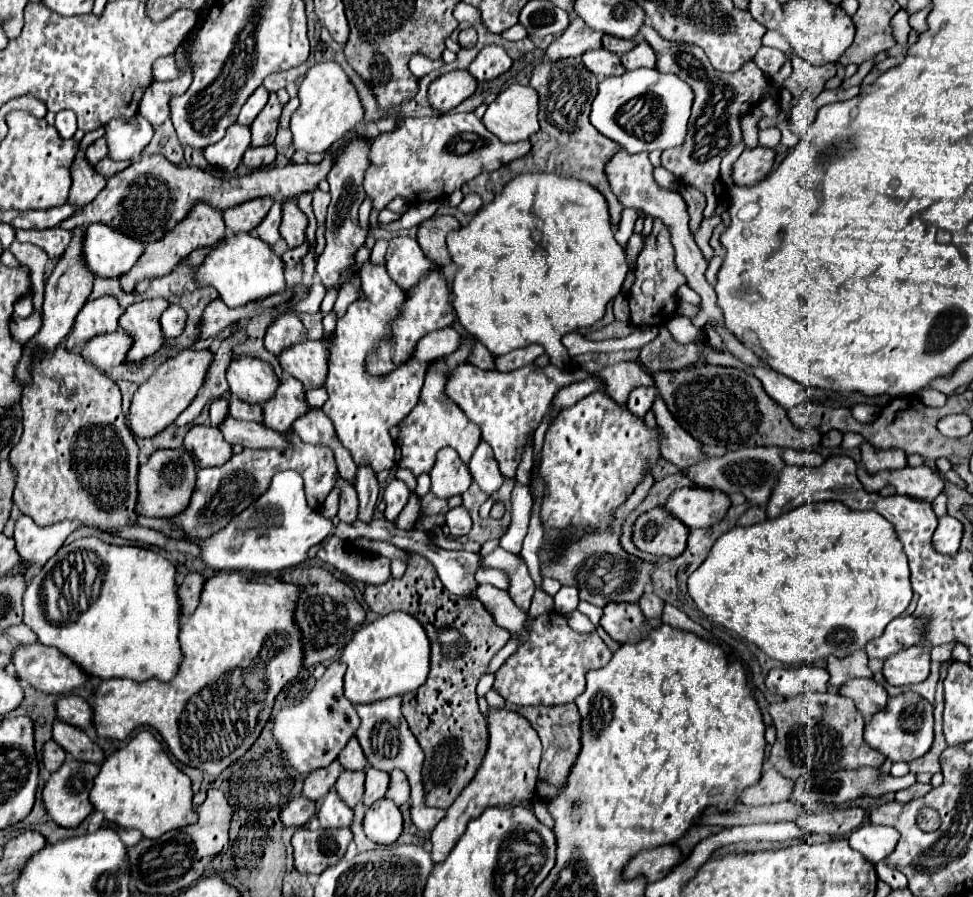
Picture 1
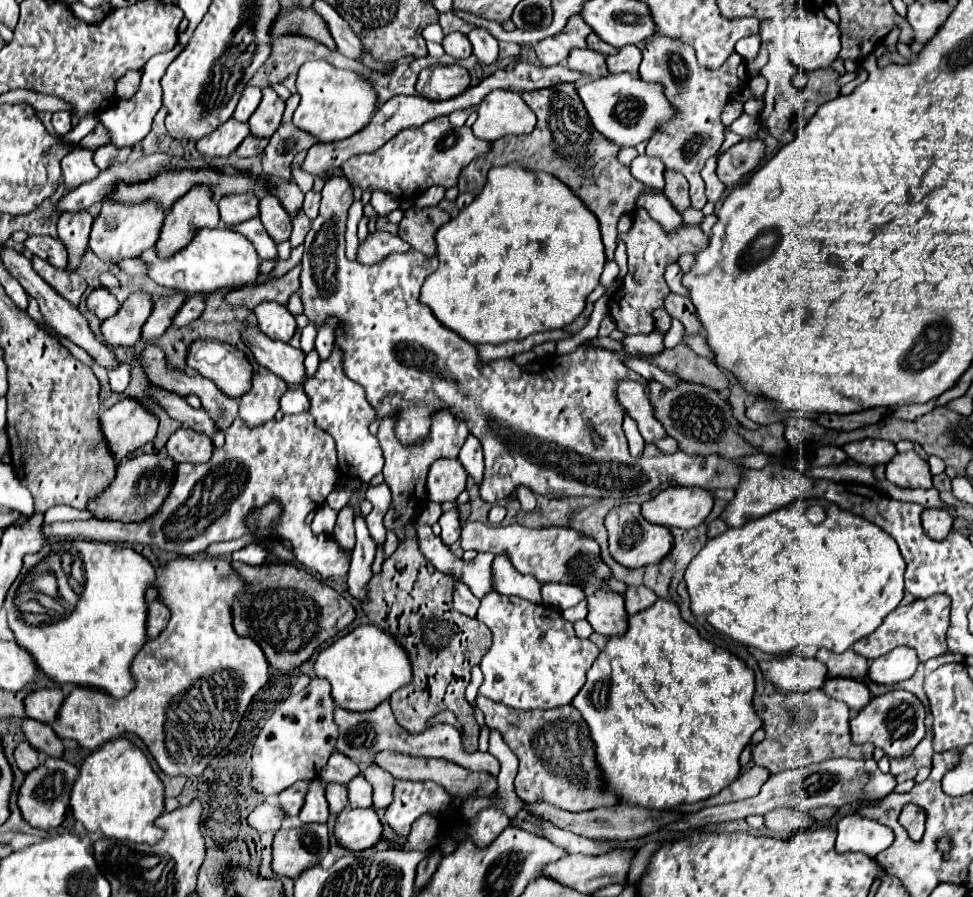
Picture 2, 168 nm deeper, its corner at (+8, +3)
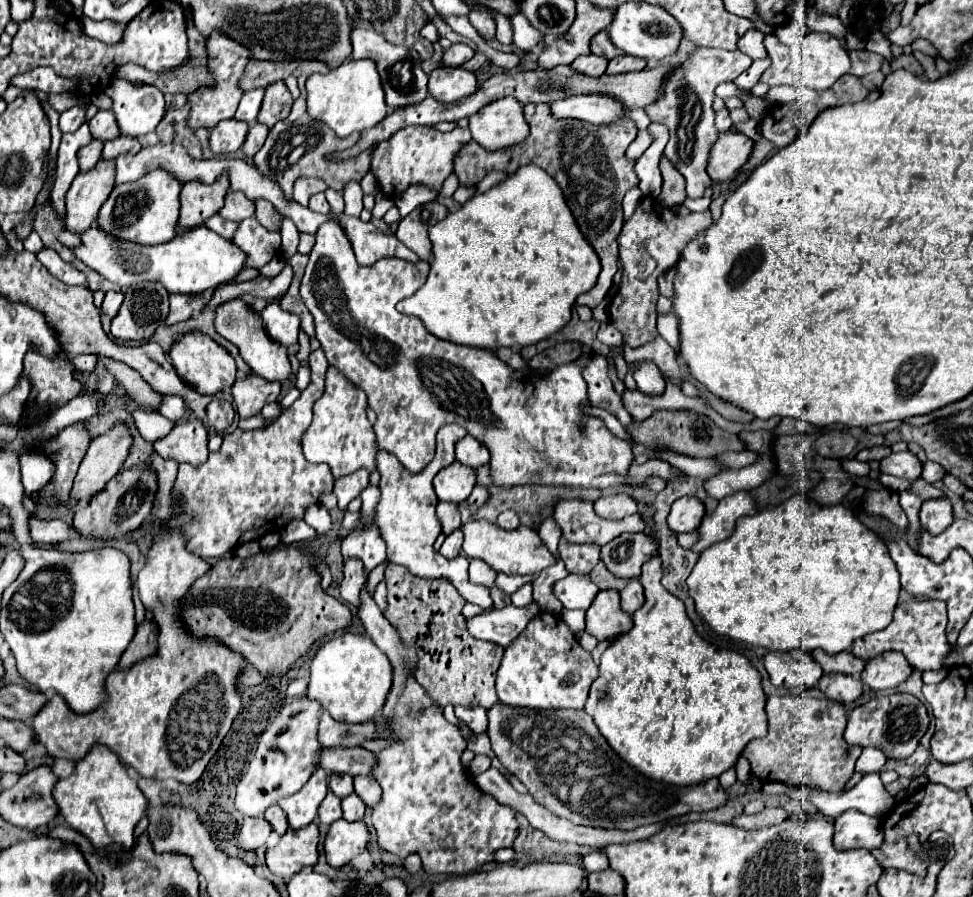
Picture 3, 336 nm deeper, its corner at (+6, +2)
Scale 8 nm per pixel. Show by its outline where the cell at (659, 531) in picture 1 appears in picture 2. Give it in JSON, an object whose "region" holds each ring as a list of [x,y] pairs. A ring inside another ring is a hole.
{"region":[[[626,503],[626,505],[614,507],[604,517],[604,525],[606,525],[606,531],[608,531],[610,555],[614,557],[614,561],[618,561],[626,569],[636,569],[636,567],[646,567],[646,565],[658,563],[672,549],[670,531],[662,525],[646,523],[646,519],[642,519],[642,515],[640,515],[640,505],[636,505],[636,503]]]}

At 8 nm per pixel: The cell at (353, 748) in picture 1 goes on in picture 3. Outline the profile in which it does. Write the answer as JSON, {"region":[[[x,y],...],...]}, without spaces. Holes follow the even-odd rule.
{"region":[[[330,774],[328,784],[338,798],[346,798],[354,792],[354,778],[350,774]]]}

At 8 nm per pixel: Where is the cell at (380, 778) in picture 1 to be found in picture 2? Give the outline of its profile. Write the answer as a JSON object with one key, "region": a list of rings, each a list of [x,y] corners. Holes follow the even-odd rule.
{"region":[[[364,775],[354,777],[348,785],[348,799],[352,809],[366,809],[372,807],[372,787],[364,781]]]}

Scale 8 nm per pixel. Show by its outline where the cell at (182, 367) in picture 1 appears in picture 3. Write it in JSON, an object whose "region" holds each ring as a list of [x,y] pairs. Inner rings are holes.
{"region":[[[116,422],[114,428],[104,432],[102,436],[90,442],[90,448],[80,464],[80,470],[74,478],[72,498],[74,500],[90,500],[98,490],[106,486],[106,482],[120,472],[130,448],[132,434],[124,422]]]}

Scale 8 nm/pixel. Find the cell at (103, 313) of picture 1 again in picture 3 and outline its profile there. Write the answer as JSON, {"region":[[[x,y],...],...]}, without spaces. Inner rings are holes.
{"region":[[[106,292],[104,296],[104,302],[102,302],[102,312],[110,318],[114,318],[120,310],[120,304],[124,300],[124,294],[122,292]]]}

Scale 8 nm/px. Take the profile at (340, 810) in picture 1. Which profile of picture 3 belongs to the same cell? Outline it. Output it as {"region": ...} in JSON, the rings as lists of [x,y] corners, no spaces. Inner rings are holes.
{"region":[[[320,768],[316,770],[316,774],[312,774],[312,778],[304,784],[302,790],[298,790],[288,798],[282,798],[278,804],[284,808],[290,828],[298,830],[312,824],[318,818],[318,808],[326,792],[328,792],[328,780],[326,772]]]}

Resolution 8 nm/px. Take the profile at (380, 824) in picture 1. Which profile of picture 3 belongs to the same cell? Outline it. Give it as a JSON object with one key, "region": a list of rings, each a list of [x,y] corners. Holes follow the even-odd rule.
{"region":[[[340,818],[330,826],[326,834],[324,850],[326,850],[328,864],[332,866],[348,864],[354,856],[364,852],[368,844],[370,844],[370,832],[362,820],[348,822]]]}

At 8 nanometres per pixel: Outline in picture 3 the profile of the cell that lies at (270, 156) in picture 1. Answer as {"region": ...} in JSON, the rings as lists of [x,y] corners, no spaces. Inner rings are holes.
{"region":[[[252,124],[248,136],[246,136],[244,144],[242,144],[242,152],[246,156],[254,156],[264,146],[266,136],[268,136],[268,128],[264,124]]]}

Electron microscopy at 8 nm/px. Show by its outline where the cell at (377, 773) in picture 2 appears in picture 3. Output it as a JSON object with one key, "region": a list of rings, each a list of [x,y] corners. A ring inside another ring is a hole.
{"region":[[[356,776],[354,778],[354,792],[364,800],[366,806],[374,808],[382,800],[382,790],[376,778],[372,776]]]}

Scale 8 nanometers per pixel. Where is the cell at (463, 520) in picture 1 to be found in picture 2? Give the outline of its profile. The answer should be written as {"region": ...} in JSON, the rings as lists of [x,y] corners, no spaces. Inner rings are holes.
{"region":[[[448,511],[440,517],[440,539],[444,545],[452,545],[454,541],[460,539],[460,519],[458,519],[458,511]]]}

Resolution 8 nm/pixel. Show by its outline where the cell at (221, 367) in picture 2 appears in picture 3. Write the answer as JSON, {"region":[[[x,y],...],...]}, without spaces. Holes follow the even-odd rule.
{"region":[[[192,332],[178,340],[170,350],[170,362],[178,376],[190,386],[194,386],[200,394],[216,394],[228,390],[236,380],[236,362],[230,352],[202,332]]]}

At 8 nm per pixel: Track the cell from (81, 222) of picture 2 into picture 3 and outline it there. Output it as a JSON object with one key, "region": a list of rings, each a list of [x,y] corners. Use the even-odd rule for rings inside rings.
{"region":[[[100,160],[90,172],[80,172],[66,192],[66,230],[82,234],[96,222],[100,206],[114,188],[114,162]]]}

